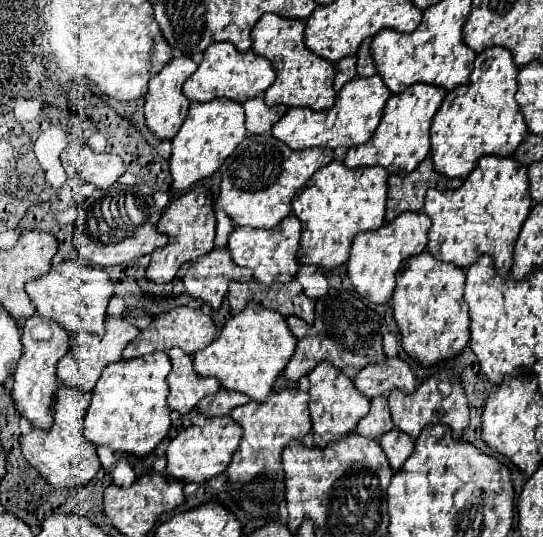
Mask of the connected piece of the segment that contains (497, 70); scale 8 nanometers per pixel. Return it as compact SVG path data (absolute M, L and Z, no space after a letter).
M492 47L476 55L470 83L450 91L430 125L430 159L446 177L466 179L482 155L510 157L526 135L526 123L514 101L518 67L508 49Z

